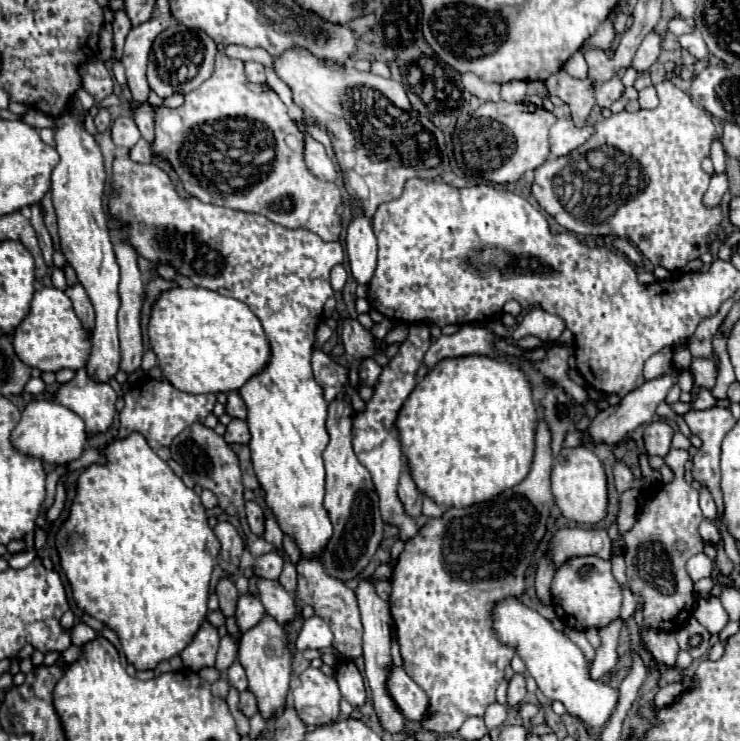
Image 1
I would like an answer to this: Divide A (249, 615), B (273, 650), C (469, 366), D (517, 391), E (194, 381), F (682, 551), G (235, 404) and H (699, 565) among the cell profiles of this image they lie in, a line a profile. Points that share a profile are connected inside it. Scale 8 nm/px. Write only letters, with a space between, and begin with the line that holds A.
A
B
C D
E
F
G
H

